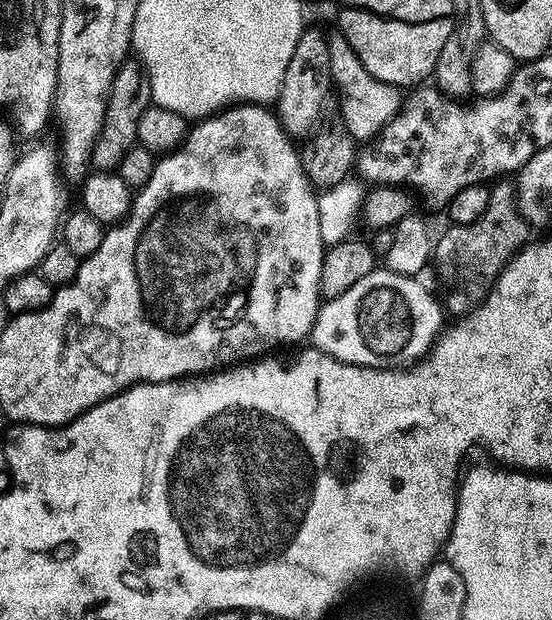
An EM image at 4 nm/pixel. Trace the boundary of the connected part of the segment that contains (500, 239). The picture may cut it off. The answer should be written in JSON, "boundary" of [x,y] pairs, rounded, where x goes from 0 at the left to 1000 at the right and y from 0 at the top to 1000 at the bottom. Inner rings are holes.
{"boundary":[[[888,311],[893,324],[889,334],[879,335],[875,347],[844,363],[815,361],[813,371],[788,389],[783,419],[792,421],[792,434],[813,453],[830,453],[842,465],[850,479],[877,474],[882,461],[906,440],[917,418],[940,397],[960,387],[960,365],[944,350],[933,329],[931,313],[920,318],[900,318]],[[880,458],[880,460],[879,460]]]}

